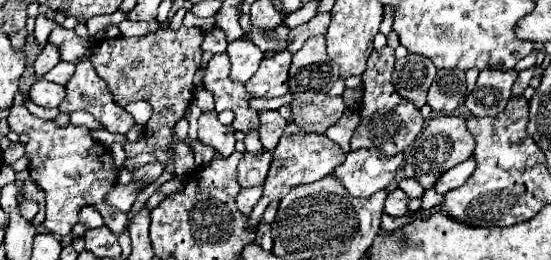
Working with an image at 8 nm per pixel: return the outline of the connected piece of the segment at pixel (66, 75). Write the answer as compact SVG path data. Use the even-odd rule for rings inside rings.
M60 61L60 63L58 63L56 67L52 67L44 77L46 77L48 81L66 85L72 75L74 75L74 65L72 65L72 63L66 63L66 61Z

